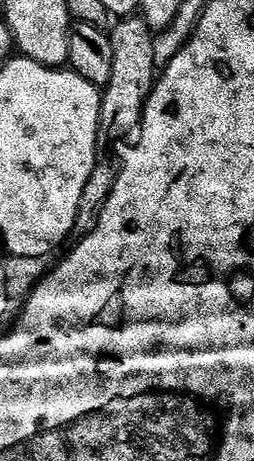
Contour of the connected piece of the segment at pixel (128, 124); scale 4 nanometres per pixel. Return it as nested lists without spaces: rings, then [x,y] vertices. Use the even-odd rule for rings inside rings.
[[[123,17],[110,28],[113,45],[113,77],[102,88],[103,104],[99,118],[99,142],[119,143],[126,135],[134,136],[143,121],[143,110],[157,82],[157,68],[153,61],[155,35],[142,17]]]

